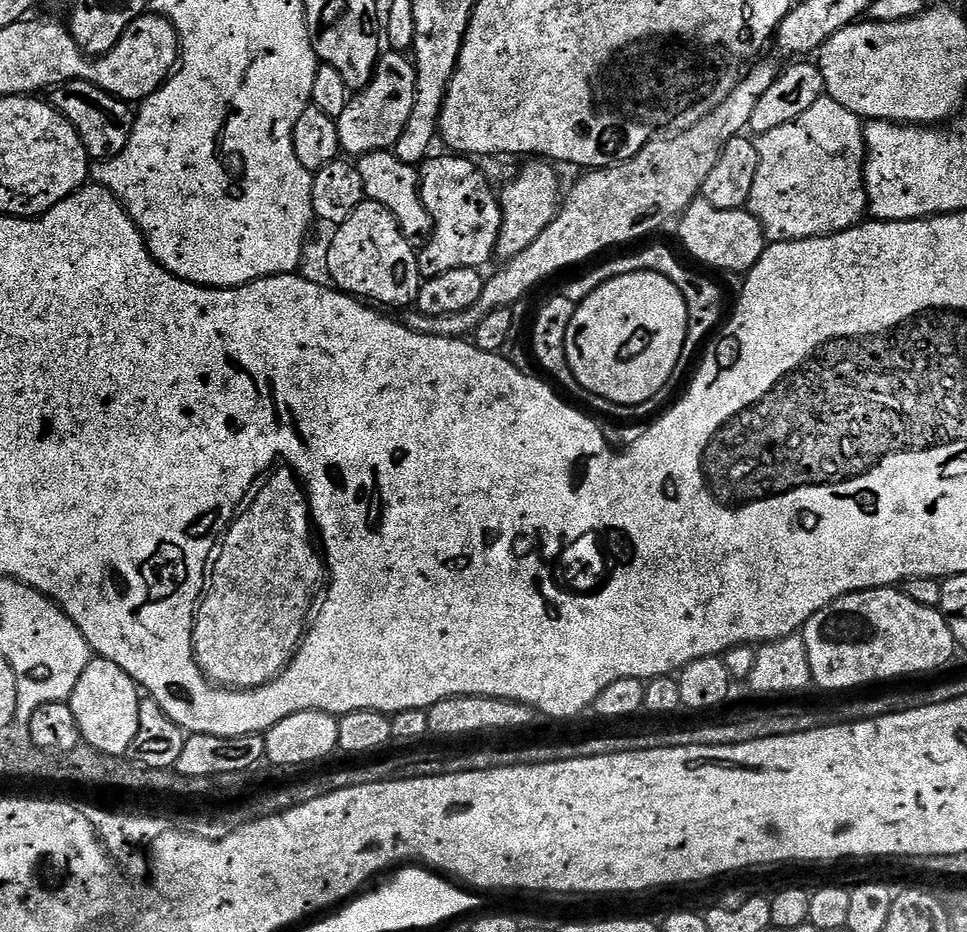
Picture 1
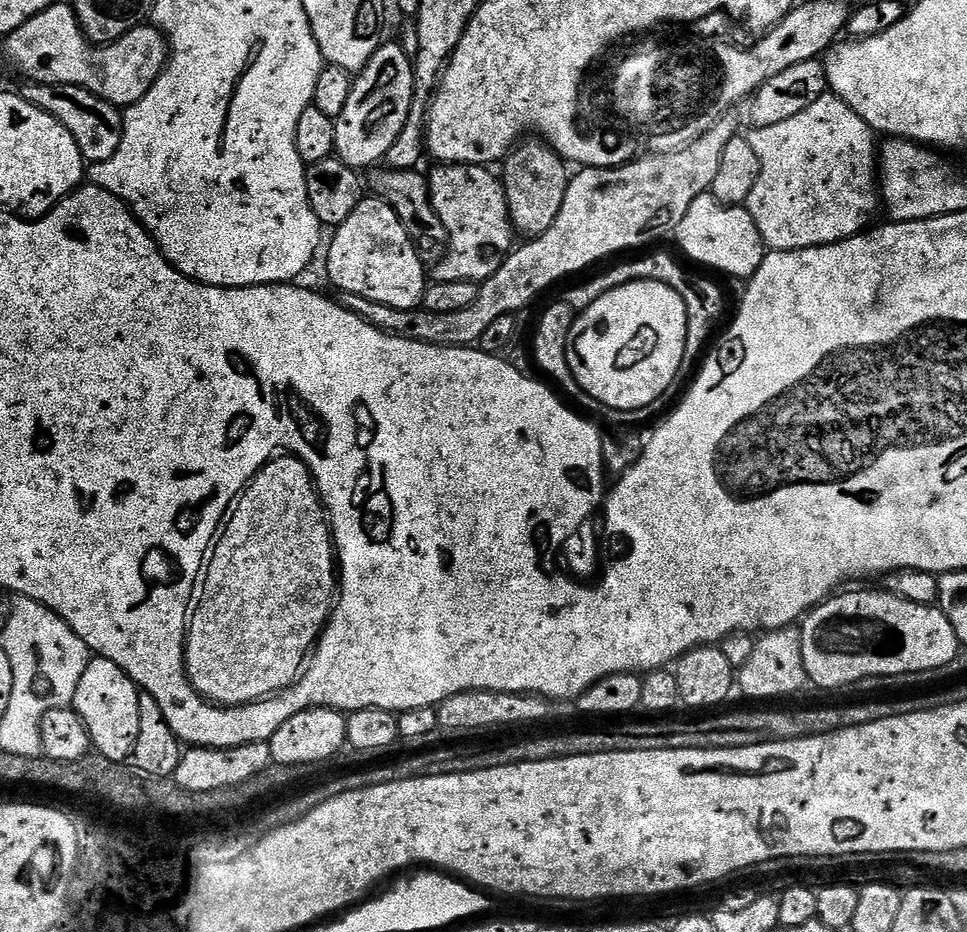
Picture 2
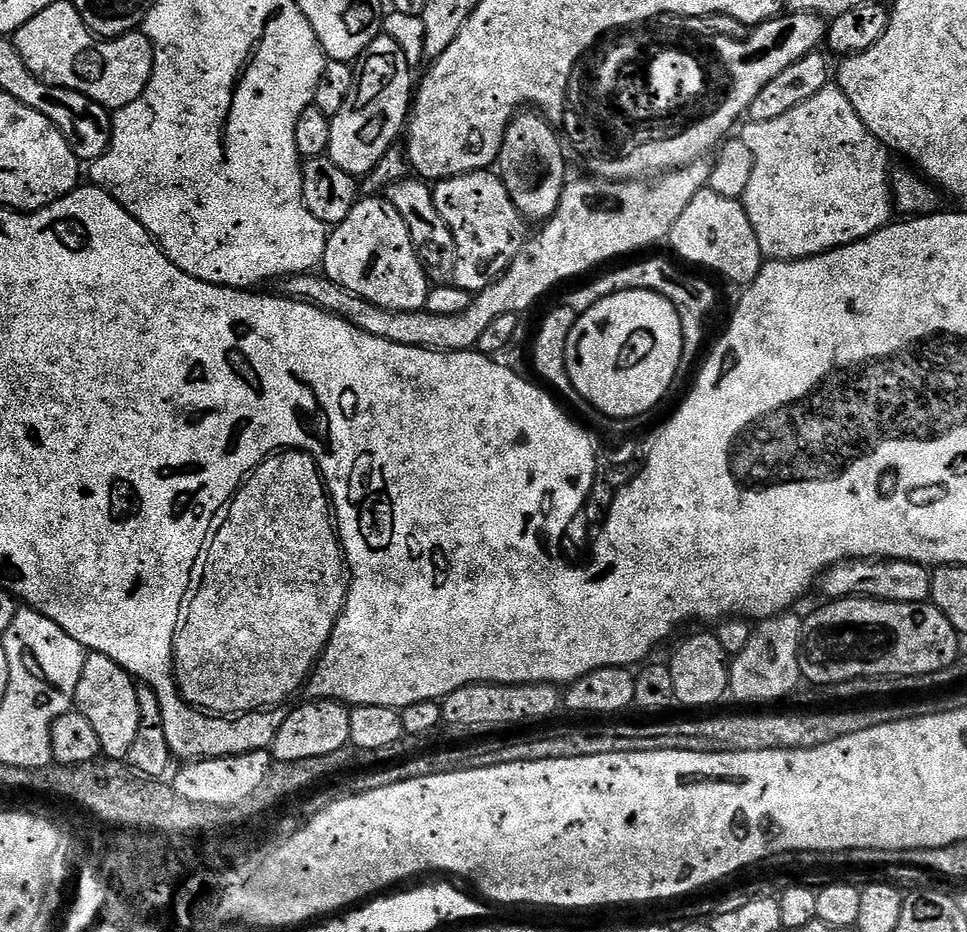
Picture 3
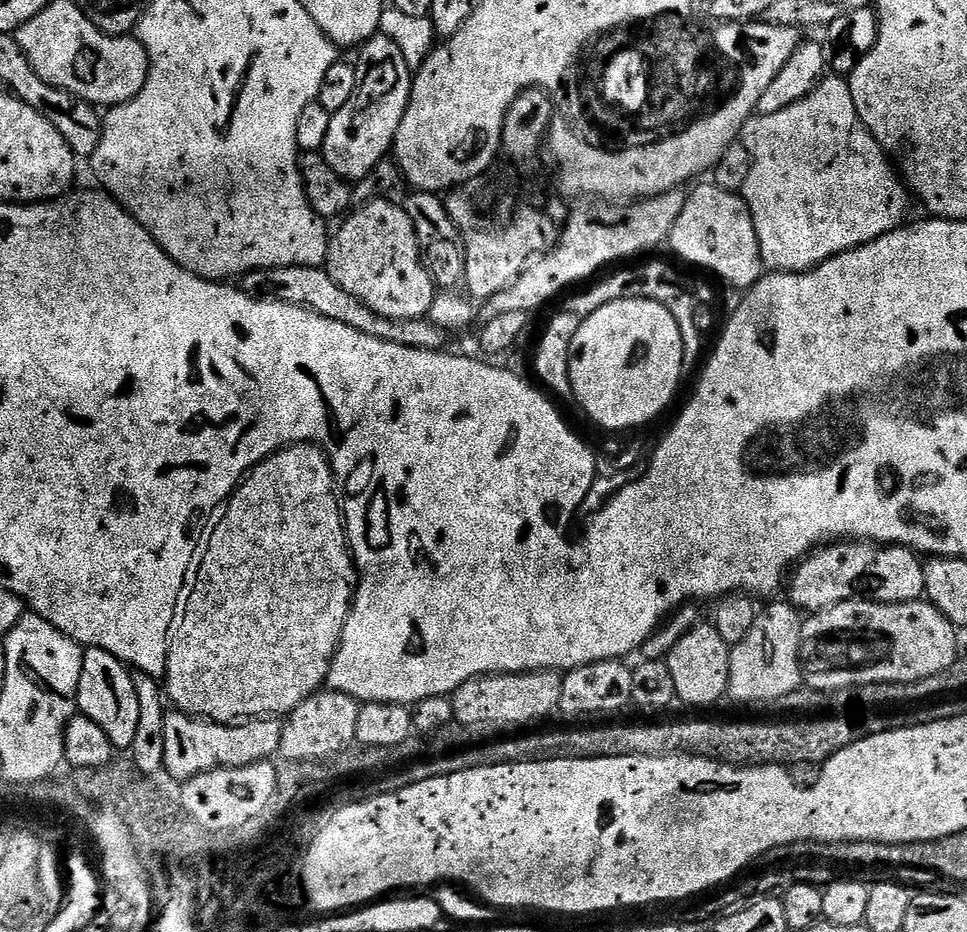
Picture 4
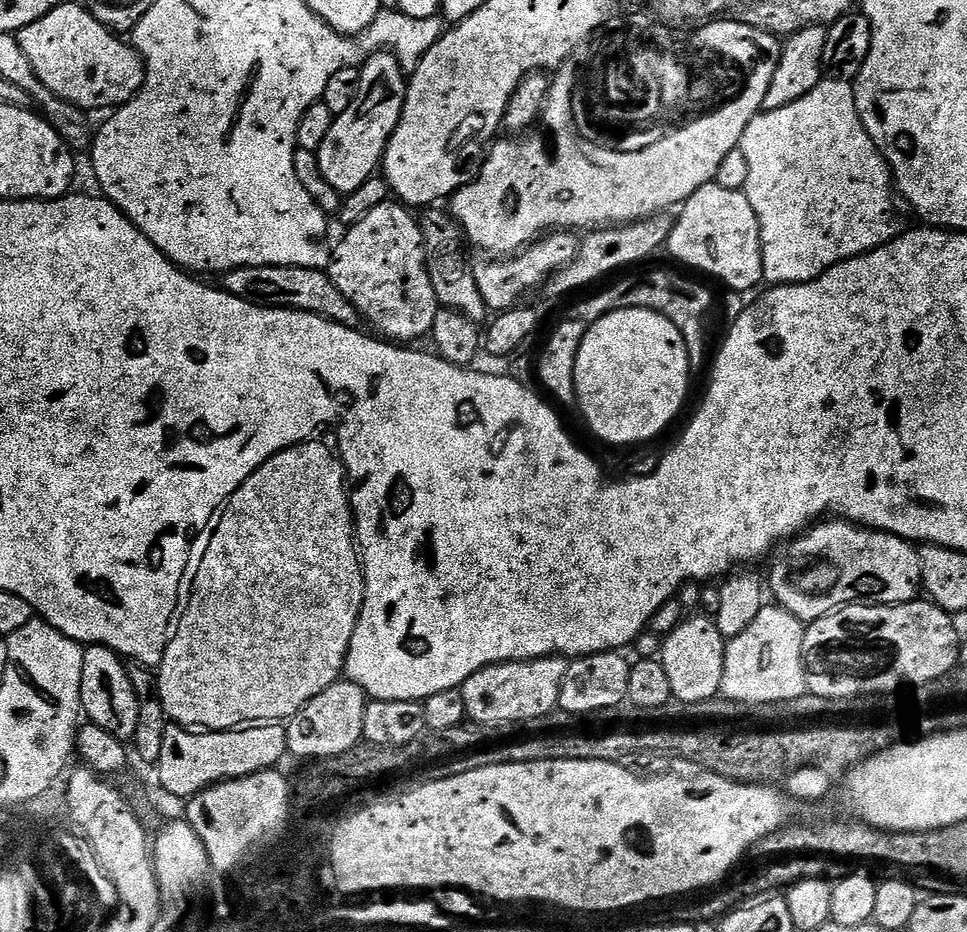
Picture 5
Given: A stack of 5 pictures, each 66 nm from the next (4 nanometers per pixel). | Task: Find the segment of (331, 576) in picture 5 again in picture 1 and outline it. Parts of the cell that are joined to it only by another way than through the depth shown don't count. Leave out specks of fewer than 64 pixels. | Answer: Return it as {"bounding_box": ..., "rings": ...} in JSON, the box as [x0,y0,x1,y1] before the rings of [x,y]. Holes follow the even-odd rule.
{"bounding_box":[192,466,326,690],"rings":[[[287,466],[277,467],[255,489],[251,500],[227,525],[226,531],[207,554],[204,591],[200,593],[196,616],[192,619],[192,655],[196,664],[213,684],[233,690],[260,688],[284,673],[300,649],[300,641],[309,627],[310,613],[314,608],[312,595],[326,576],[326,561],[314,539],[308,493],[304,491],[299,475]]]}

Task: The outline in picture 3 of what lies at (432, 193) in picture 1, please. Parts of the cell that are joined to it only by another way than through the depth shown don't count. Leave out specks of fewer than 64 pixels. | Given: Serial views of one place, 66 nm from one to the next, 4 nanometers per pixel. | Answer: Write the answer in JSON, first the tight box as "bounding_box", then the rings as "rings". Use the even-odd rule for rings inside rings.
{"bounding_box":[432,170,530,294],"rings":[[[492,170],[467,172],[435,181],[432,193],[434,194],[434,206],[438,206],[438,214],[442,214],[446,226],[450,226],[454,234],[454,242],[458,246],[456,265],[450,277],[451,283],[473,294],[486,290],[486,286],[493,284],[511,266],[514,258],[518,258],[518,254],[528,243],[530,239],[529,221],[525,220],[518,206],[514,206],[514,198],[510,198],[510,190],[506,190],[499,175]]]}

